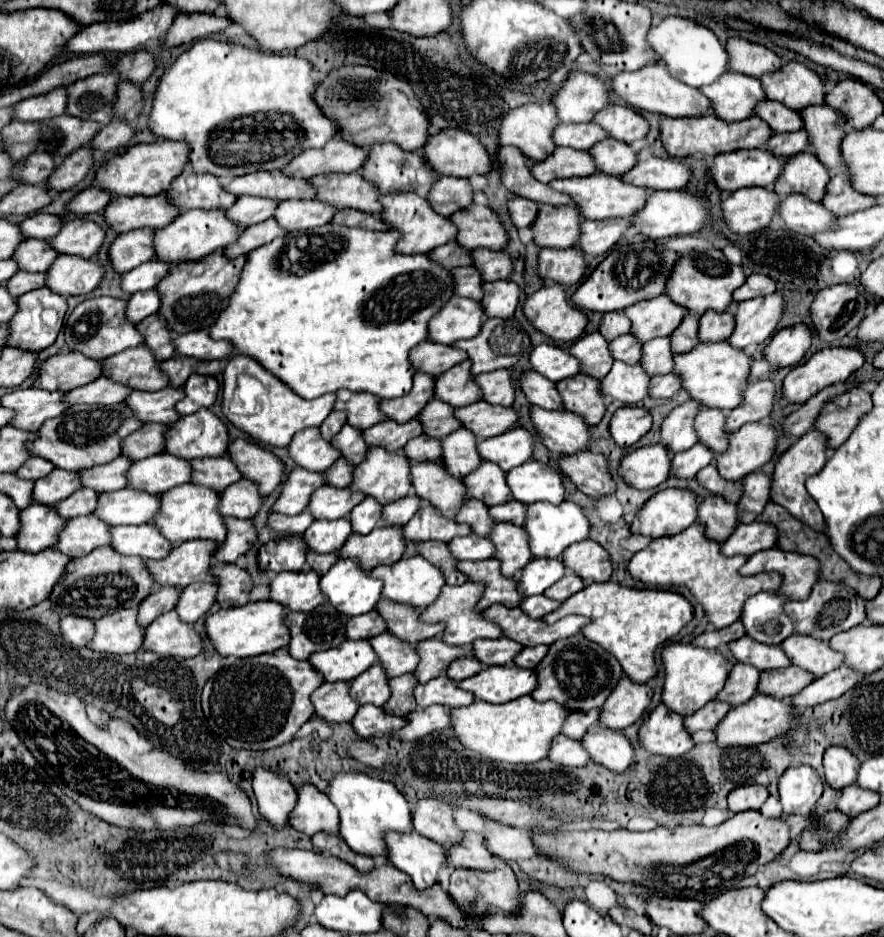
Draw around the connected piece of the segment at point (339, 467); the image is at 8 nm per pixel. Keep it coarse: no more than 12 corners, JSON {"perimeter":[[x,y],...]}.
{"perimeter":[[339,458],[327,468],[327,484],[347,488],[355,466]]}

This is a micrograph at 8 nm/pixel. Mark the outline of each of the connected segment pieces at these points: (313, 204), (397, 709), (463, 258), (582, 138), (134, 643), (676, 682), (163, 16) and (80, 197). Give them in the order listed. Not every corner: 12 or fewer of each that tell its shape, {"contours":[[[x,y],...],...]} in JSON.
{"contours":[[[283,200],[275,220],[293,230],[329,224],[323,200]],[[413,674],[391,680],[393,694],[383,710],[405,716],[415,710]],[[457,242],[431,250],[431,260],[449,270],[473,264],[471,252]],[[559,124],[557,146],[591,150],[609,138],[599,124]],[[137,608],[95,620],[89,644],[97,652],[131,654],[143,648]],[[695,644],[663,650],[663,704],[691,716],[727,682],[729,662]],[[177,8],[83,26],[67,52],[125,54],[169,32]],[[93,186],[71,200],[79,216],[103,212],[111,192]]]}

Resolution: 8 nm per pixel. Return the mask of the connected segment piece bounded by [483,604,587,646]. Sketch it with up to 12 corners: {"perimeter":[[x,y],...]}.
{"perimeter":[[493,604],[483,616],[523,646],[549,646],[579,634],[587,618],[555,624],[533,620],[521,608]]}

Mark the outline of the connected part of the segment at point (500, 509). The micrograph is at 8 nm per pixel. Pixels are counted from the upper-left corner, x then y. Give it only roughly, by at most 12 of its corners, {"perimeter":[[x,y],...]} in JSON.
{"perimeter":[[509,500],[491,506],[495,522],[513,522],[523,526],[527,504]]}

